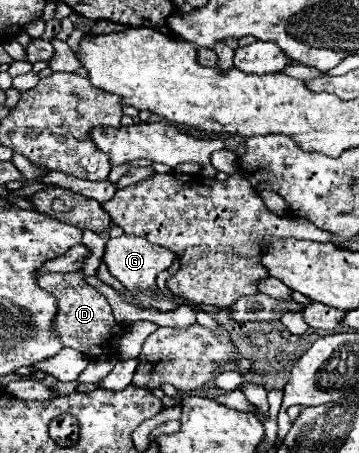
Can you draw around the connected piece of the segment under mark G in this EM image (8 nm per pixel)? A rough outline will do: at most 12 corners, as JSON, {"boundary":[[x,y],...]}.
{"boundary":[[146,238],[106,242],[104,264],[124,288],[156,288],[174,254]]}

